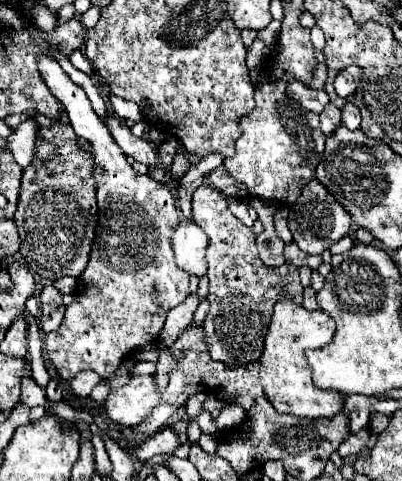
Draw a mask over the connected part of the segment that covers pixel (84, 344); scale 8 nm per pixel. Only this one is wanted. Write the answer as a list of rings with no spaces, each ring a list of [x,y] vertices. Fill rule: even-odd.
[[[43,56],[39,58],[39,72],[43,72],[51,94],[63,102],[75,134],[93,146],[99,206],[99,224],[91,244],[89,264],[77,278],[75,298],[65,308],[59,330],[45,336],[45,352],[65,382],[71,382],[83,370],[111,378],[133,350],[159,340],[167,312],[189,296],[189,274],[175,266],[171,248],[179,212],[167,184],[147,174],[137,174],[131,168],[111,134],[107,134],[103,120],[91,108],[85,90],[71,82],[59,62]]]

